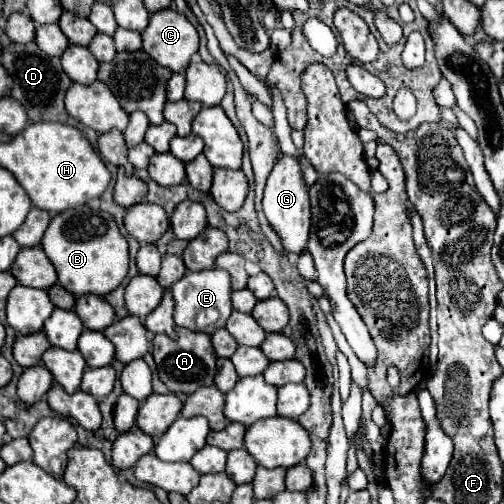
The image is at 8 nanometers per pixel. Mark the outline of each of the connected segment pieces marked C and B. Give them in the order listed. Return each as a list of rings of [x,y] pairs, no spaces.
[[[173,8],[151,14],[141,40],[143,50],[171,72],[185,72],[189,58],[199,48],[195,26]]]
[[[79,206],[57,214],[49,222],[41,238],[41,248],[55,266],[59,284],[77,296],[81,294],[105,296],[111,290],[115,290],[127,276],[129,266],[127,240],[121,236],[113,216],[103,210],[91,210],[89,206]]]

